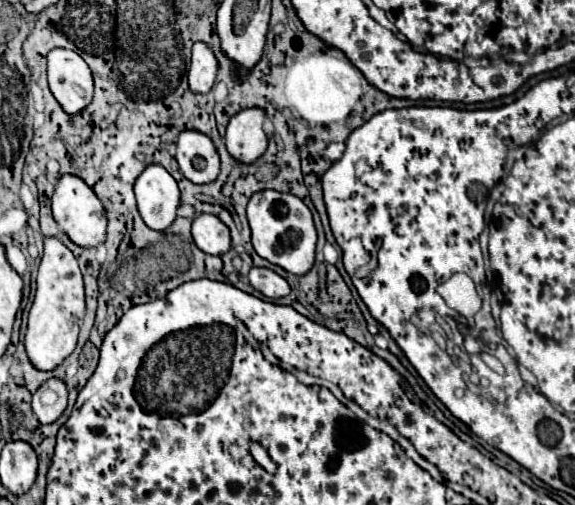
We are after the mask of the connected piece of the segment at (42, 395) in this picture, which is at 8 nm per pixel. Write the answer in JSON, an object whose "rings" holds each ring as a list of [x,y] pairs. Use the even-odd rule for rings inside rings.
{"rings":[[[60,379],[46,381],[32,397],[32,411],[44,425],[54,423],[68,405],[68,391]]]}

